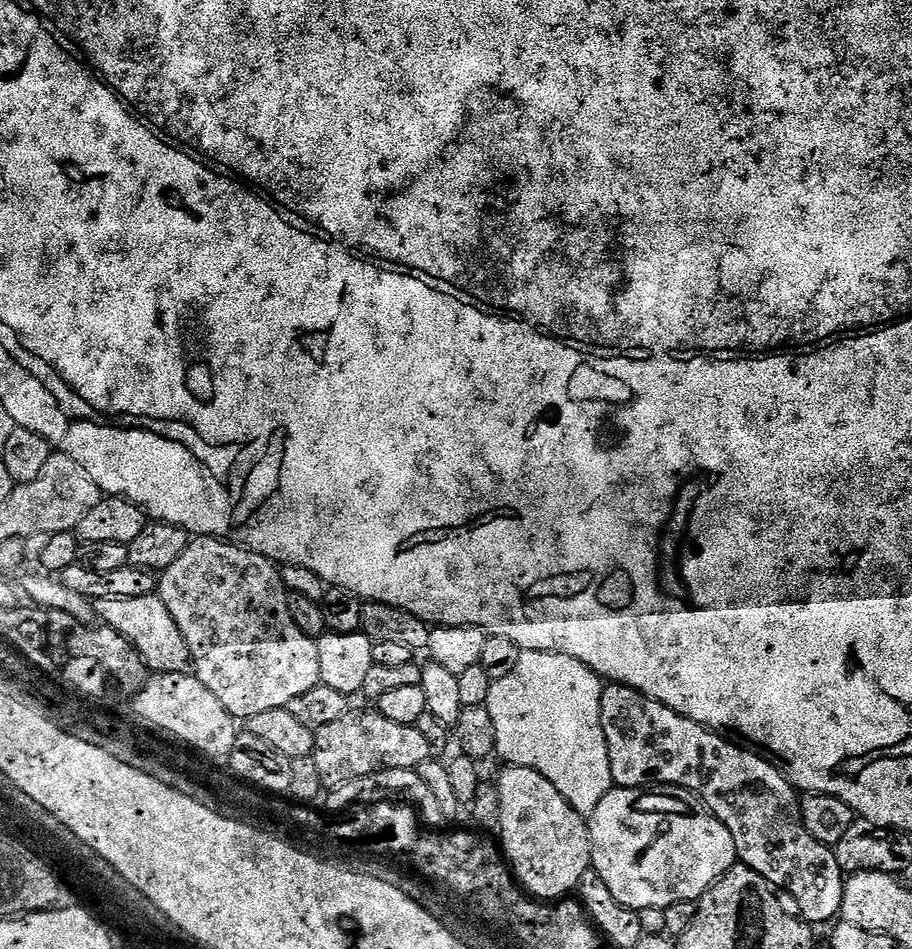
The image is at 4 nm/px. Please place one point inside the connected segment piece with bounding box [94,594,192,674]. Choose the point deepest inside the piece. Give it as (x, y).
(146, 622)

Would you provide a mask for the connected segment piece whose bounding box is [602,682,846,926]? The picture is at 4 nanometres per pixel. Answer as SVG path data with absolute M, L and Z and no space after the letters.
M604 684L602 734L606 734L610 774L615 787L644 790L649 786L673 784L676 787L673 789L693 792L688 793L693 797L700 796L699 803L721 820L726 830L730 830L739 863L762 874L762 878L771 882L773 888L785 888L800 903L798 912L803 919L813 926L819 926L827 920L835 921L840 916L846 873L838 866L835 851L829 845L818 842L814 834L806 830L800 813L797 789L772 765L771 760L740 747L721 733L703 728L698 722L670 710L662 702L652 700L625 684Z

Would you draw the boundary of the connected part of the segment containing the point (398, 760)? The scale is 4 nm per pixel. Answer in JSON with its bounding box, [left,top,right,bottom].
[312,710,433,789]

